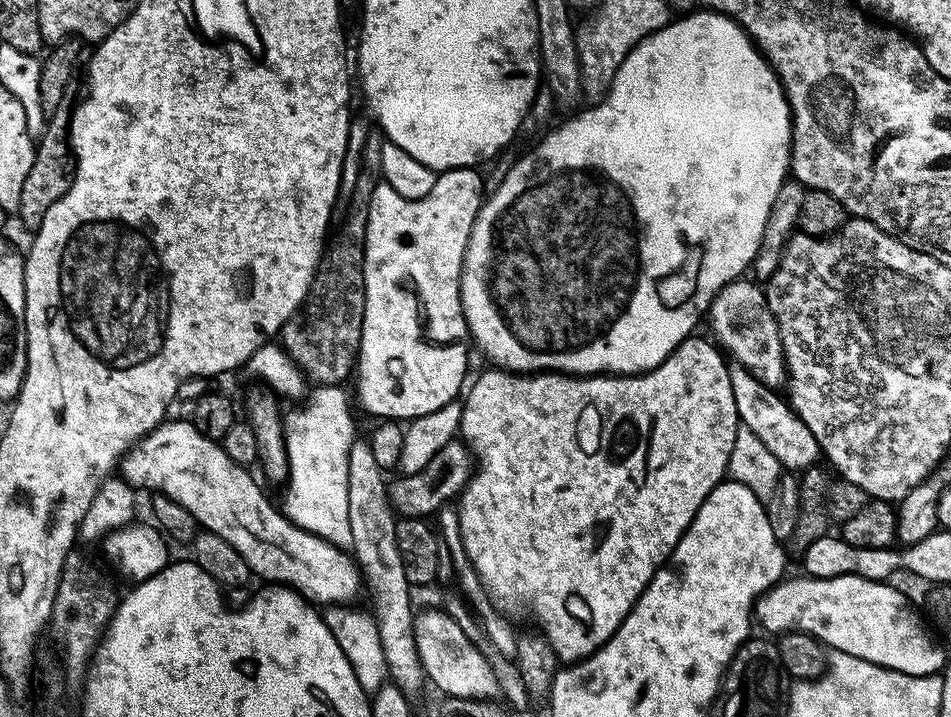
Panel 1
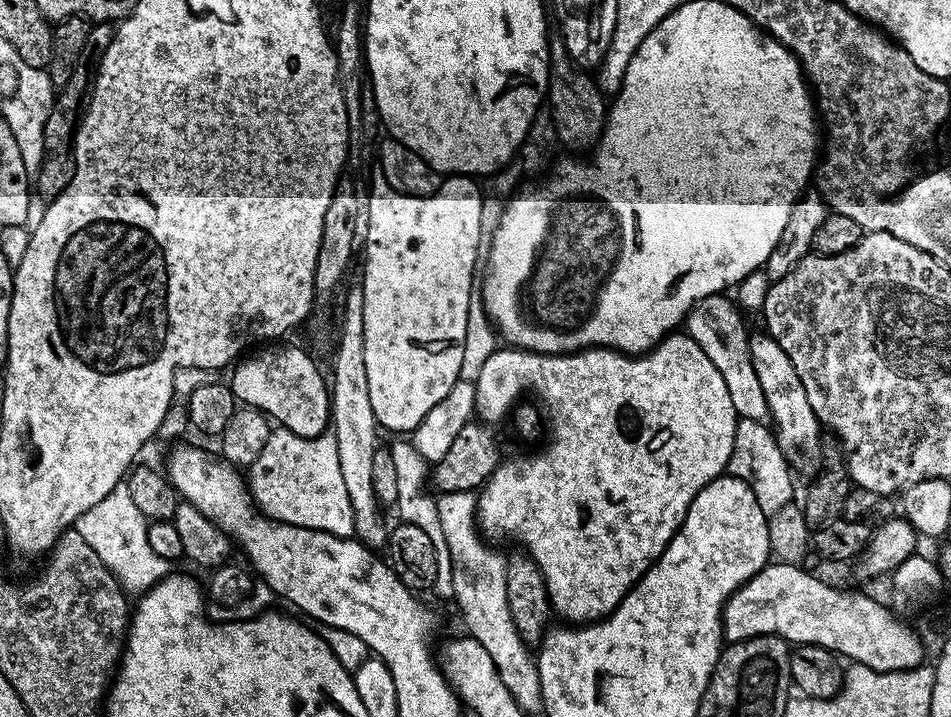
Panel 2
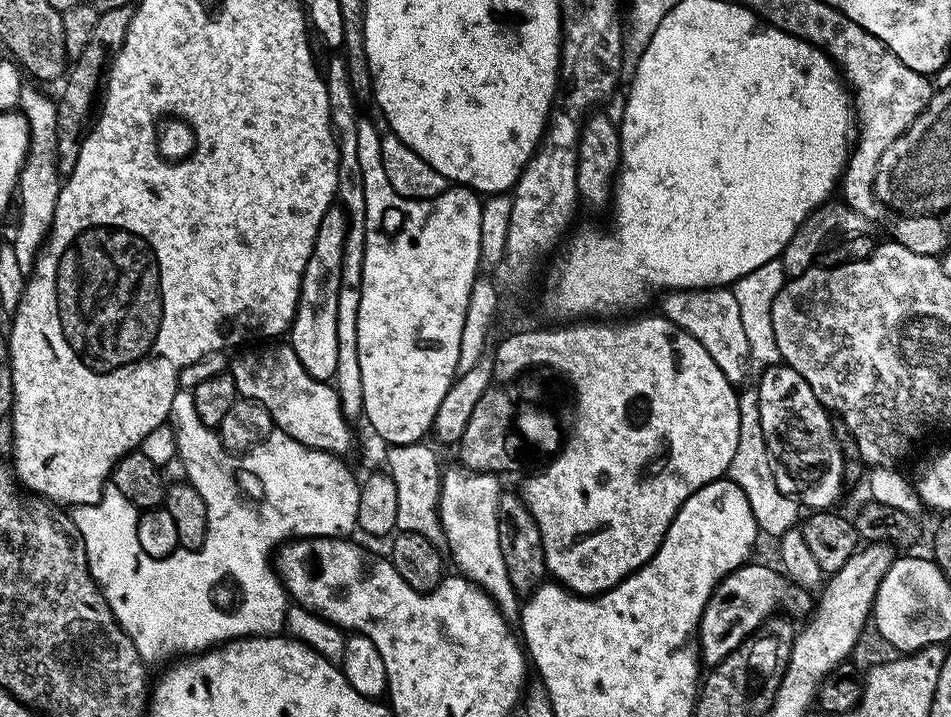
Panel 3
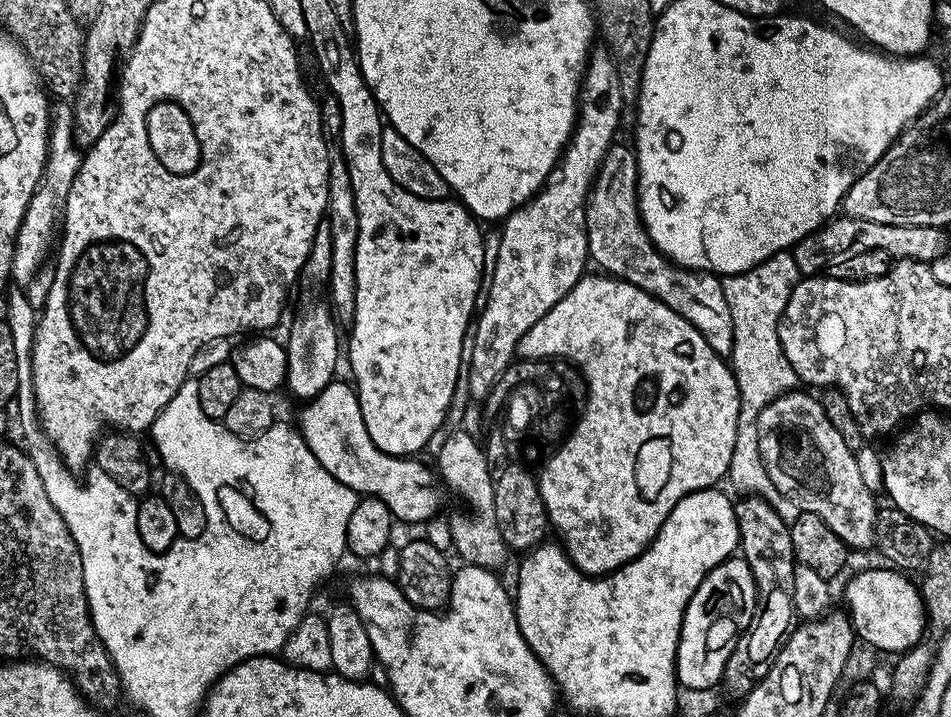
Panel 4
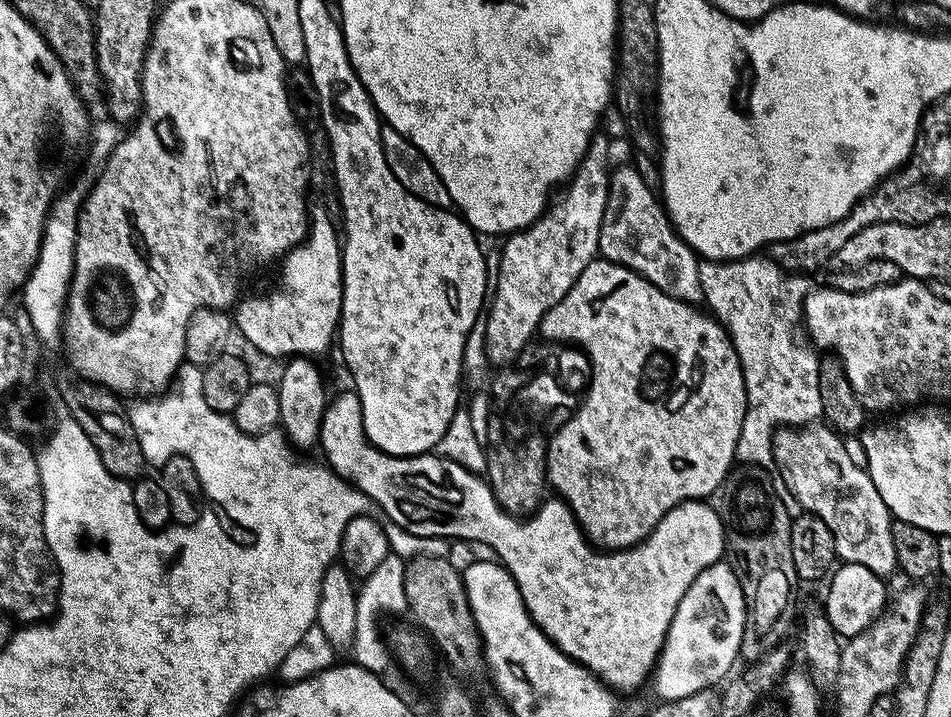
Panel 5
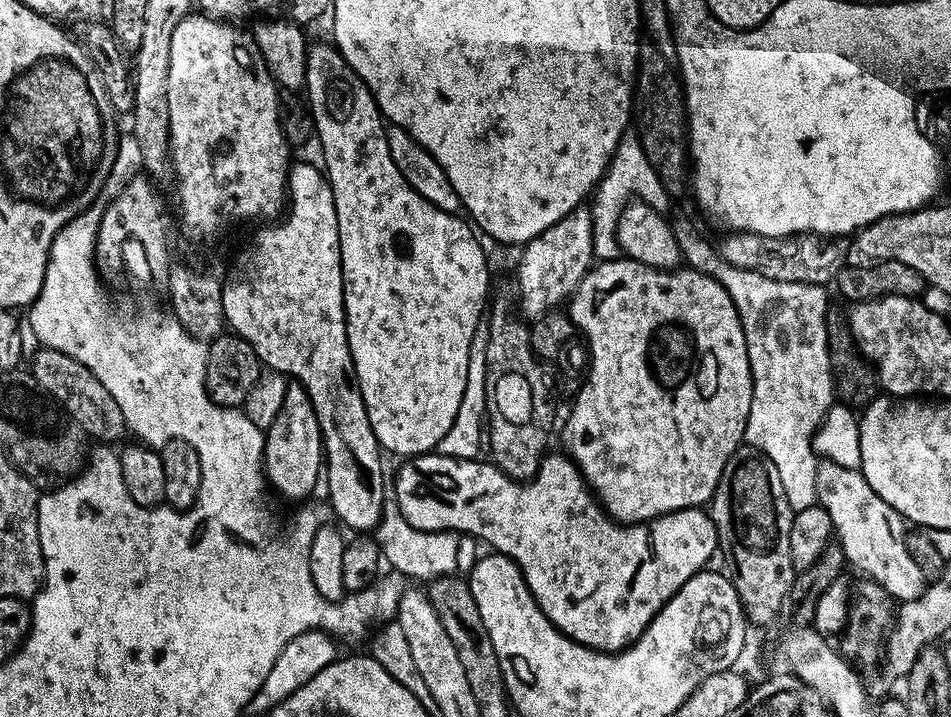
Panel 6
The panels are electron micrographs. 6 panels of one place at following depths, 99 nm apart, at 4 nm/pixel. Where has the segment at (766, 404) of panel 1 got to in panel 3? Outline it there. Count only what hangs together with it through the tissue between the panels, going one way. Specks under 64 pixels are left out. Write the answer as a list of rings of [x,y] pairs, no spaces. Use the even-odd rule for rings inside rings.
[[[731,287],[702,288],[699,290],[668,290],[663,293],[660,300],[659,311],[674,326],[686,330],[700,343],[702,350],[714,358],[718,370],[726,374],[726,378],[733,386],[748,376],[748,343],[746,342],[746,329],[742,327],[742,314],[738,311],[738,298],[734,298]]]

